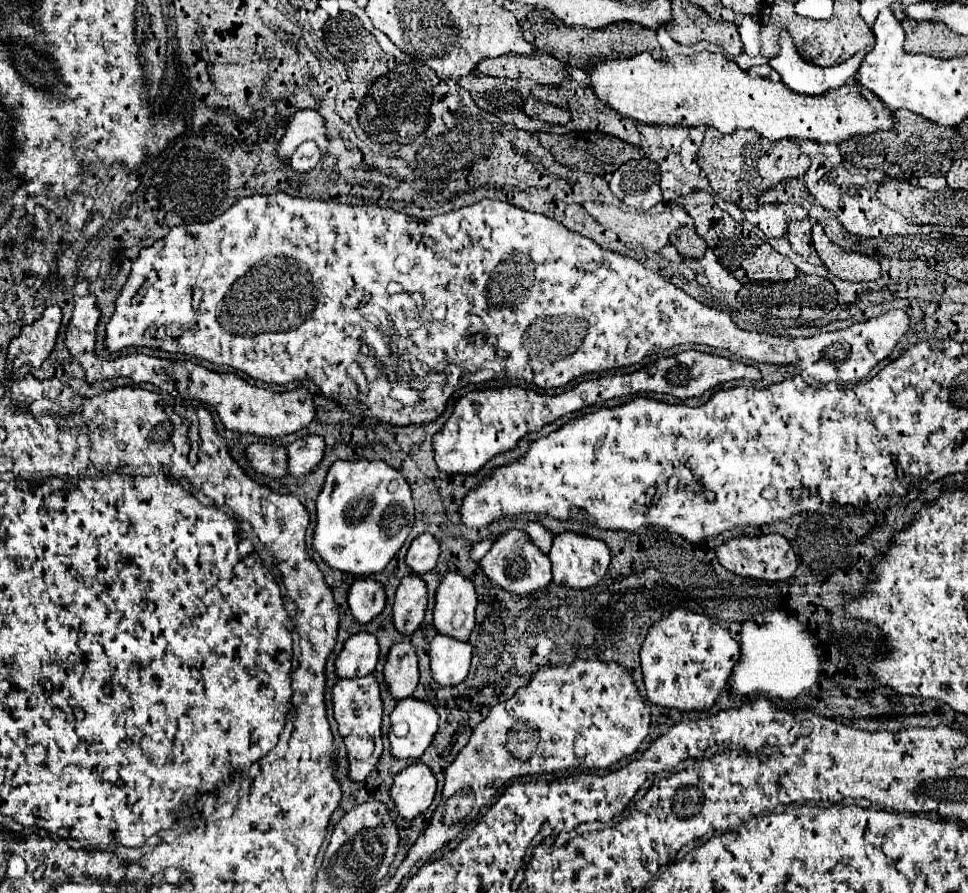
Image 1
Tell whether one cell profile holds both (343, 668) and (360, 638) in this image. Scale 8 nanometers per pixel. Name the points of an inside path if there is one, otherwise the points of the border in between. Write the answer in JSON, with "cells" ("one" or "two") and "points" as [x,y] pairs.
{"cells":"one","points":[[357,653]]}

